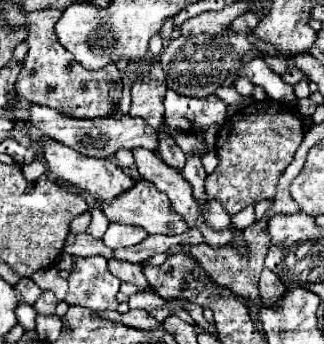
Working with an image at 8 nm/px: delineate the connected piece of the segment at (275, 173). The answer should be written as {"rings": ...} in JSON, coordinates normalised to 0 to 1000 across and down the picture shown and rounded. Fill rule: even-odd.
{"rings":[[[818,282],[818,291],[784,297],[707,334],[664,410],[676,480],[664,503],[639,509],[639,567],[676,584],[707,625],[725,625],[762,596],[781,596],[806,578],[836,578],[849,567],[849,544],[867,503],[898,474],[929,410],[929,334],[914,328],[898,305],[840,291],[836,282]]]}

